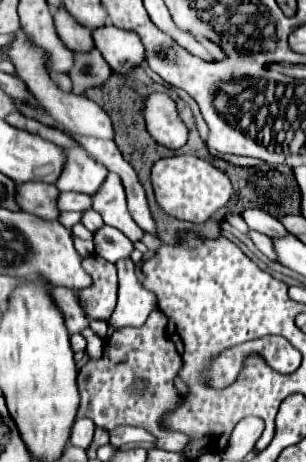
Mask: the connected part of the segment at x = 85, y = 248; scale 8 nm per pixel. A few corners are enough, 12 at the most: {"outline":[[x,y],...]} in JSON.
{"outline":[[72,237],[74,246],[82,258],[94,254],[92,241]]}

